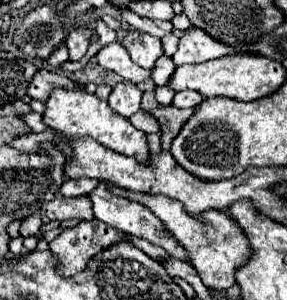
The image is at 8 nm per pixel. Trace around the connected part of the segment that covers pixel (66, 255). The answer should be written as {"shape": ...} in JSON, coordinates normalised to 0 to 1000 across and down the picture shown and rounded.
{"shape":[[[310,733],[282,740],[240,767],[220,767],[178,813],[171,833],[206,860],[213,913],[254,920],[282,900],[296,900],[303,873],[345,847],[352,833],[380,827],[387,813],[408,813],[436,800],[436,780],[394,767],[387,753],[366,753],[359,740]]]}

